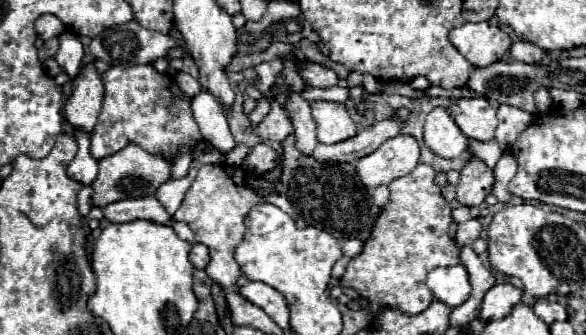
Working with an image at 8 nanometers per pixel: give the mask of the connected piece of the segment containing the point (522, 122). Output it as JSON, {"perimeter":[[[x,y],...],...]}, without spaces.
{"perimeter":[[[499,105],[497,119],[499,119],[499,125],[495,131],[495,141],[503,149],[509,149],[513,145],[513,141],[519,137],[519,133],[525,131],[533,123],[531,113],[525,113],[511,105]]]}

